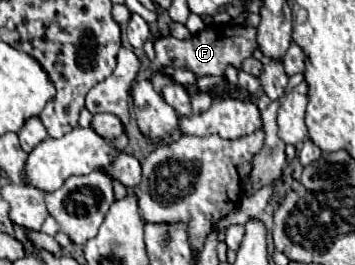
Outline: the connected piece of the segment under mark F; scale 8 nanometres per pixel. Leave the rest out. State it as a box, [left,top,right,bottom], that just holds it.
[153,25,257,77]

